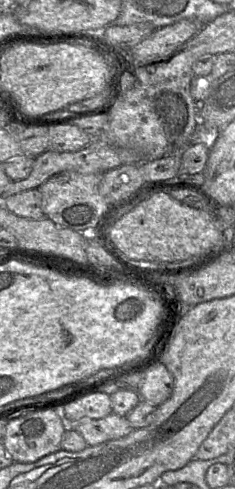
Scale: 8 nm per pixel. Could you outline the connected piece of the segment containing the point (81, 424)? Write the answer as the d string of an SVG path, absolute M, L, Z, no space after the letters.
M113 412L102 419L82 418L76 423L68 424L83 436L88 446L119 439L134 430L126 416Z

